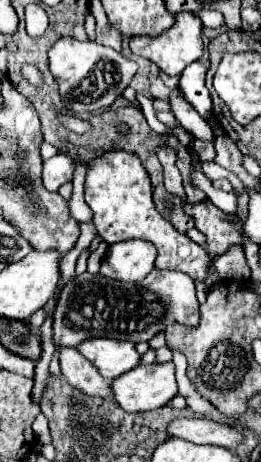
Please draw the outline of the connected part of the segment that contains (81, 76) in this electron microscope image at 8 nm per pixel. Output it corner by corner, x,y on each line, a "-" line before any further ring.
61,37
49,49
49,69
59,83
59,95
67,111
85,113
99,111
113,105
113,101
125,91
131,77
137,71
137,63
125,59
121,53
95,45
93,41
77,41
73,37

